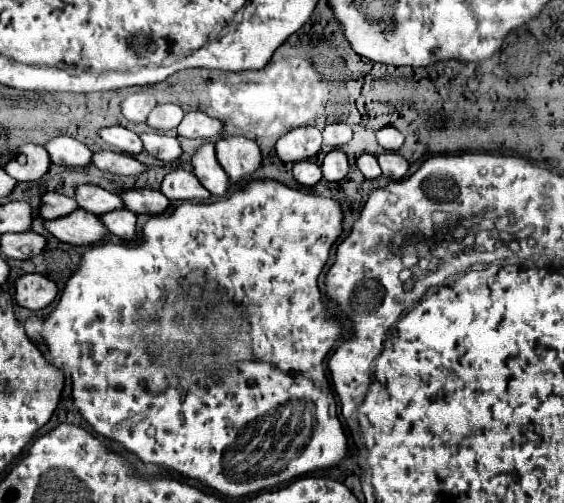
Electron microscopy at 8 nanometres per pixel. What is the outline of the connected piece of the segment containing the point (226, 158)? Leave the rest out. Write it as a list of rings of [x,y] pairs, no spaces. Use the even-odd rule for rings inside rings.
[[[221,138],[215,144],[215,152],[231,184],[239,184],[243,178],[261,168],[259,146],[249,138]]]

